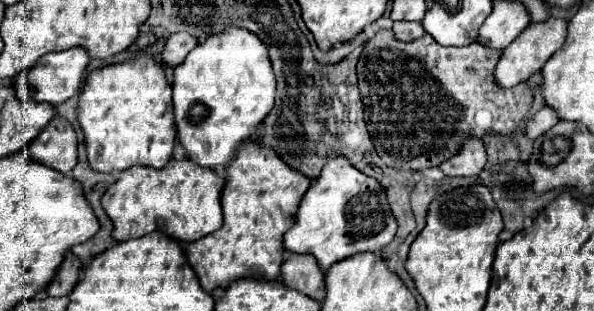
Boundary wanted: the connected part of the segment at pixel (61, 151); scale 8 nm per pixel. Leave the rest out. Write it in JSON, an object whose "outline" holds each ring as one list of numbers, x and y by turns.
{"outline":[[55,115,49,125,29,143,33,161,59,173,69,173,77,163,77,135,71,123]]}

